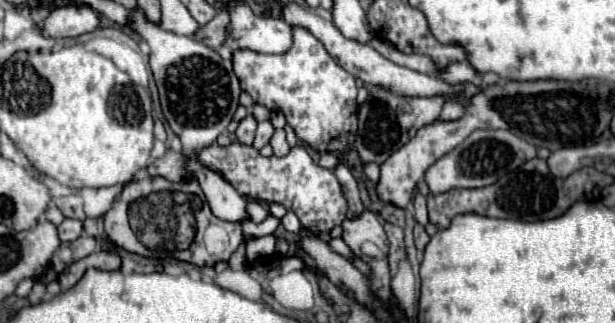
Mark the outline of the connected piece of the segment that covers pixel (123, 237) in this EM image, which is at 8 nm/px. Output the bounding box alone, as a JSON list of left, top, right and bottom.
[104,195,138,255]

